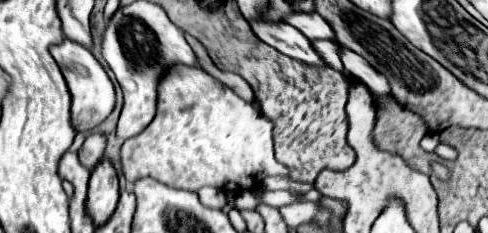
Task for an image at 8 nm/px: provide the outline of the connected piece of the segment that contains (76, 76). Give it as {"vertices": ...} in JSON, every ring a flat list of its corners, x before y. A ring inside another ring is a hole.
{"vertices":[[64,36,64,40,56,46,50,48,50,54,54,56,56,64,60,66,70,94,72,94,72,124,76,128,76,132,86,132,94,126,98,126,100,122,106,120,106,116,112,112,114,108,114,86,110,82,110,78,106,76,104,68,100,66,100,62,90,54,90,50,86,50,82,44,70,40]]}

